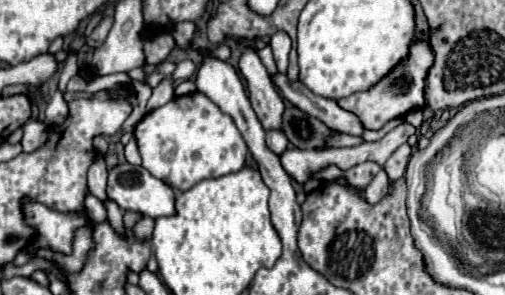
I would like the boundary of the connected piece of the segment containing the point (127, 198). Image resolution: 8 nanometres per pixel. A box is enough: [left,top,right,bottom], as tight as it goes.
[106,162,174,218]

